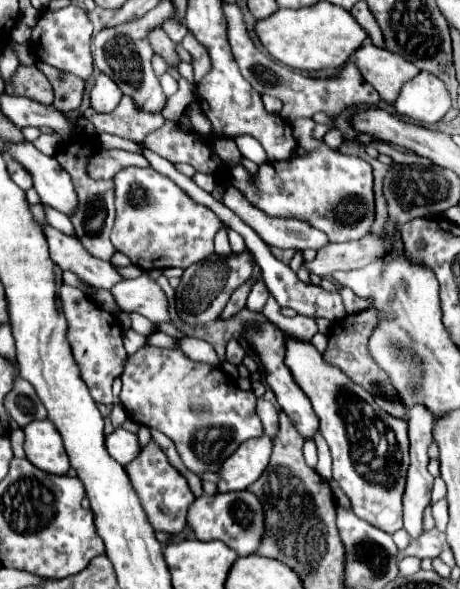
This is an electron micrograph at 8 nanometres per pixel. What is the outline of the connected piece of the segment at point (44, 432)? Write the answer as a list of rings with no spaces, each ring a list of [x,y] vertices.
[[[48,419],[28,423],[24,427],[24,435],[26,459],[32,465],[52,475],[64,475],[70,469],[68,455],[62,447],[62,437]]]

